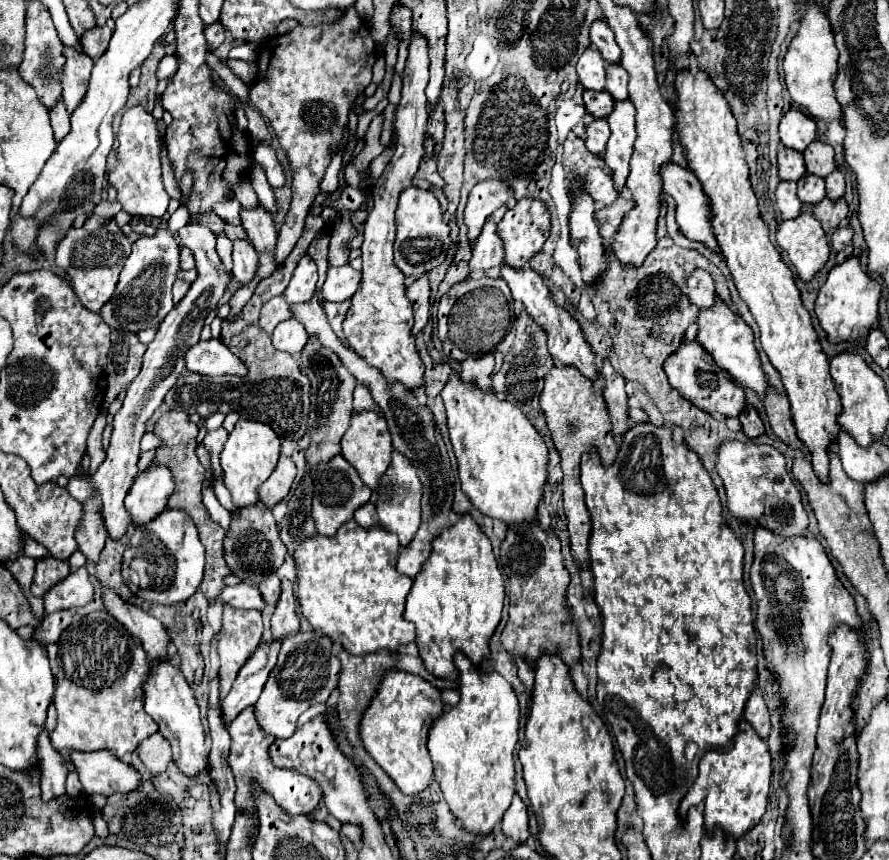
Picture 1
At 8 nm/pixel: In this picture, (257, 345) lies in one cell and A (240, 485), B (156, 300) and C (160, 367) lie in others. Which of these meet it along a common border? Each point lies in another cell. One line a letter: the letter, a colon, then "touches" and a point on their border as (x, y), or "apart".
A: touches (264, 423)
B: apart
C: touches (173, 385)

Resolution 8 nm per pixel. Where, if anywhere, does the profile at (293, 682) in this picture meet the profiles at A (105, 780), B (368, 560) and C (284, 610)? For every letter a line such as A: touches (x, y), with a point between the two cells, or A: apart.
A: apart
B: touches (324, 634)
C: touches (290, 634)

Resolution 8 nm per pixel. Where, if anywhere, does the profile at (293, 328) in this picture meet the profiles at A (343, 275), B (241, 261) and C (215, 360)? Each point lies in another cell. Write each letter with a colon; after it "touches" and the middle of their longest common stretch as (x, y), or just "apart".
A: apart
B: apart
C: apart

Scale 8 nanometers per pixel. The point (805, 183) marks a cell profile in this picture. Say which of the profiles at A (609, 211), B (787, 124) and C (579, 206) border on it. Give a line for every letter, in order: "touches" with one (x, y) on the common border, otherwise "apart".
A: apart
B: apart
C: apart

